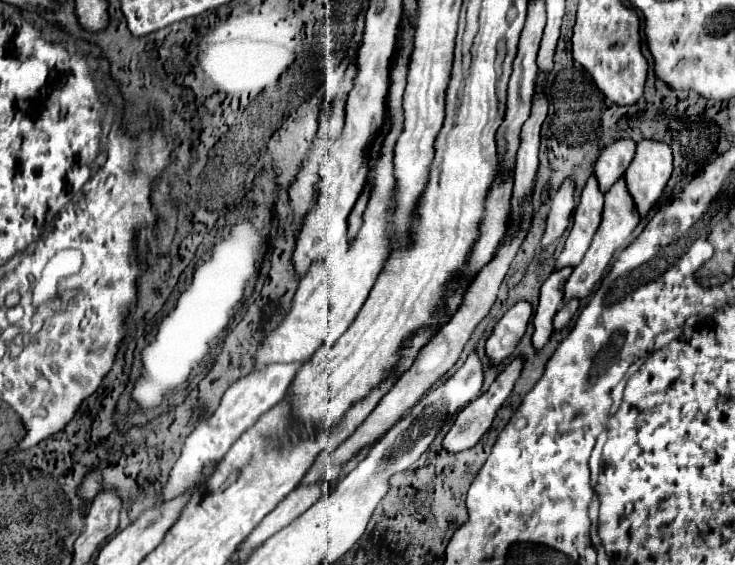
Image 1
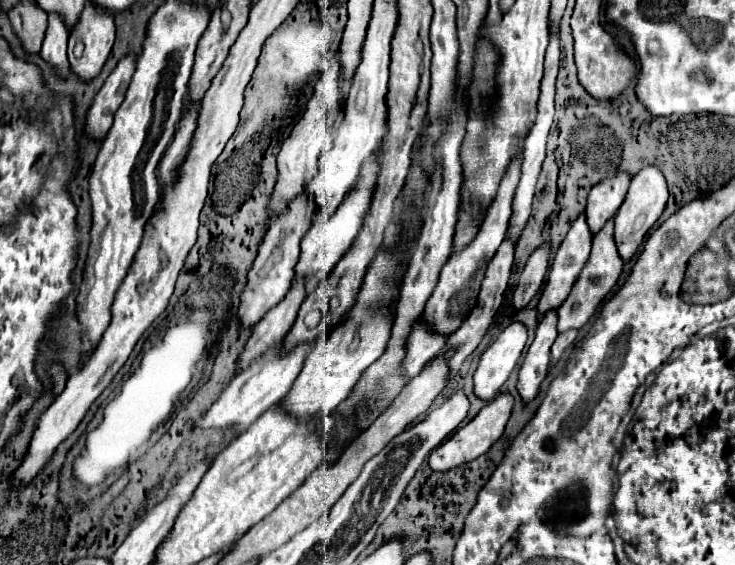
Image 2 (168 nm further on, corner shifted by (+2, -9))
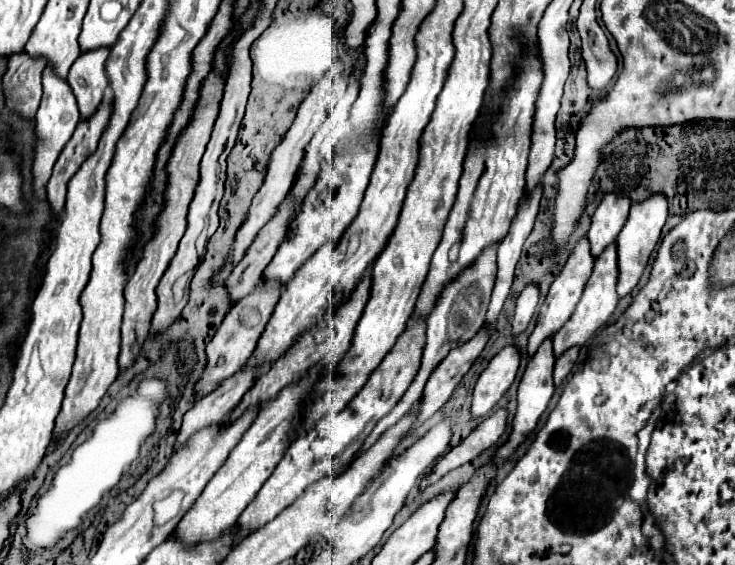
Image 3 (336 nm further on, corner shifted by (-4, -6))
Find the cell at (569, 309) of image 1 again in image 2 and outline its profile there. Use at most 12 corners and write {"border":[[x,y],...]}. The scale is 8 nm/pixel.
{"border":[[578,330],[558,334],[552,346],[552,362],[574,342]]}

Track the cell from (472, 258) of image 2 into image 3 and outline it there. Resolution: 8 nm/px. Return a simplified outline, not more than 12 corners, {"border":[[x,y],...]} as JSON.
{"border":[[482,253],[426,321],[420,369],[362,449],[420,401],[434,367],[484,325],[494,253]]}

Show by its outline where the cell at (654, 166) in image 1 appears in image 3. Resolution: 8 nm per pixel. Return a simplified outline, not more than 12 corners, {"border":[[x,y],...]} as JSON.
{"border":[[662,195],[630,209],[616,241],[620,297],[638,285],[660,239]]}

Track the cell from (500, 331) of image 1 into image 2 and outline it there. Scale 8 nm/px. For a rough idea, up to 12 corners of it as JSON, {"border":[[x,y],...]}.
{"border":[[508,324],[482,354],[474,394],[494,400],[520,360],[526,326]]}

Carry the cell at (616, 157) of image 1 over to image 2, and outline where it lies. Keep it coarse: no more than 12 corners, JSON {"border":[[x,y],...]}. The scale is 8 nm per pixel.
{"border":[[618,172],[590,190],[586,216],[592,232],[618,212],[630,174]]}

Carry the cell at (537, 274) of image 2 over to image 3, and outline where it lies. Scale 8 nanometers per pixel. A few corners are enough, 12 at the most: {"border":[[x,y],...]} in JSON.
{"border":[[528,285],[516,301],[512,333],[528,327],[536,305],[538,287]]}

